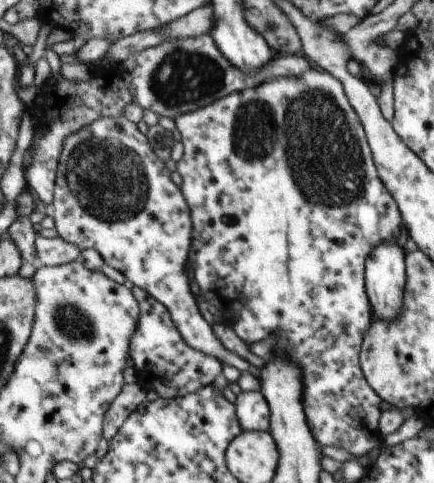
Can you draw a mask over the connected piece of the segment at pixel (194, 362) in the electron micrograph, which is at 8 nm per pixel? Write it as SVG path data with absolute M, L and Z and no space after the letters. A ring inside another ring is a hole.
M134 286L131 291L139 304L141 314L138 328L129 346L129 355L137 371L136 384L145 391L156 390L158 395L166 400L183 397L211 385L216 376L222 373L223 365L214 357L191 349L182 340L168 309L162 303L153 299L140 287Z

